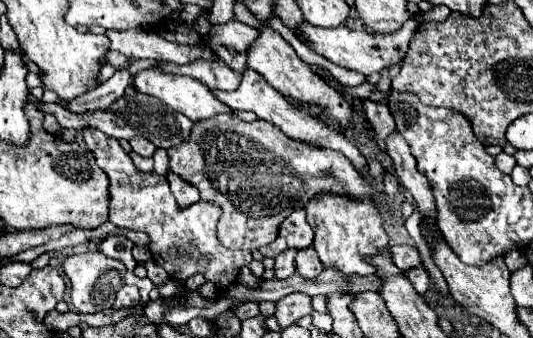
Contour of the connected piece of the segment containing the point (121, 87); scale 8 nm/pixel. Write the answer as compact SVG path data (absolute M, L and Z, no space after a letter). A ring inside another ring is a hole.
M128 58L124 68L116 70L116 74L110 80L106 80L104 84L100 84L100 88L70 100L68 104L62 104L62 102L58 102L58 104L76 114L82 114L82 112L88 112L94 108L108 108L116 98L120 98L124 94L126 86L130 84L132 74L130 74L129 65L133 60L135 61L133 58Z

